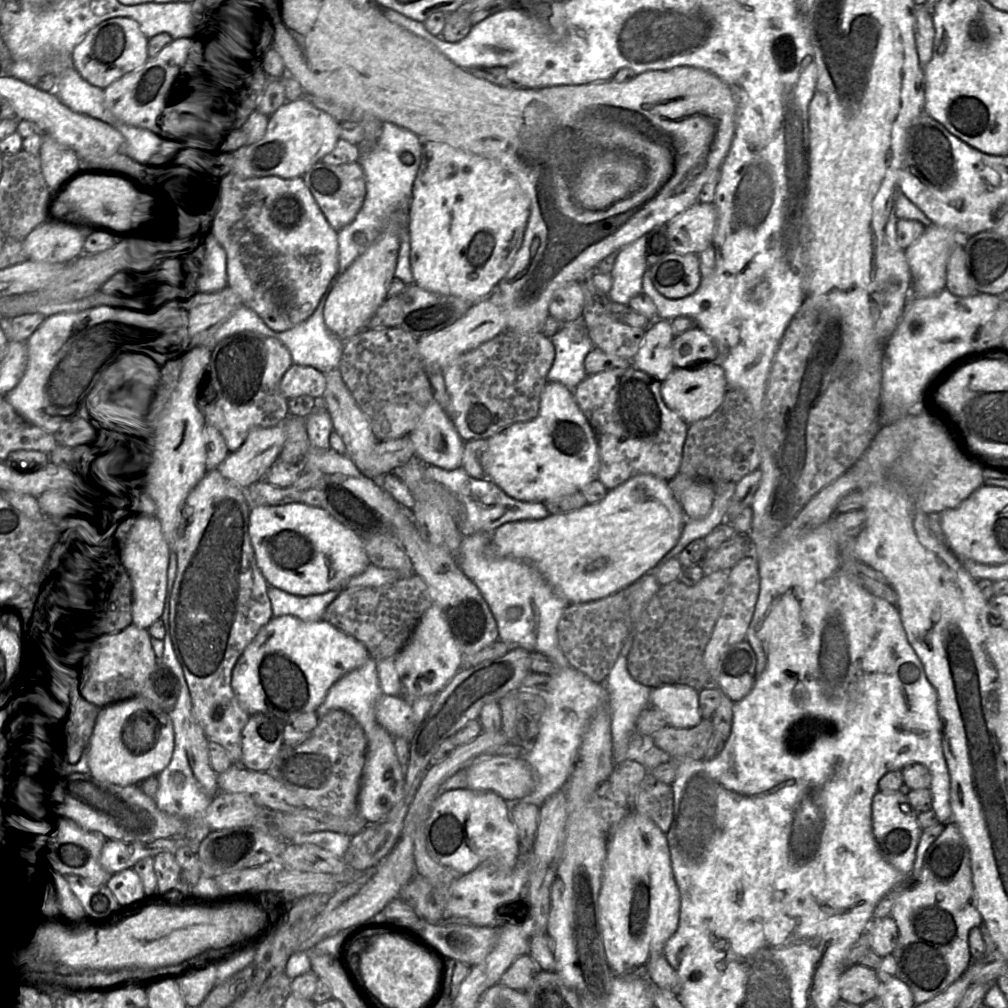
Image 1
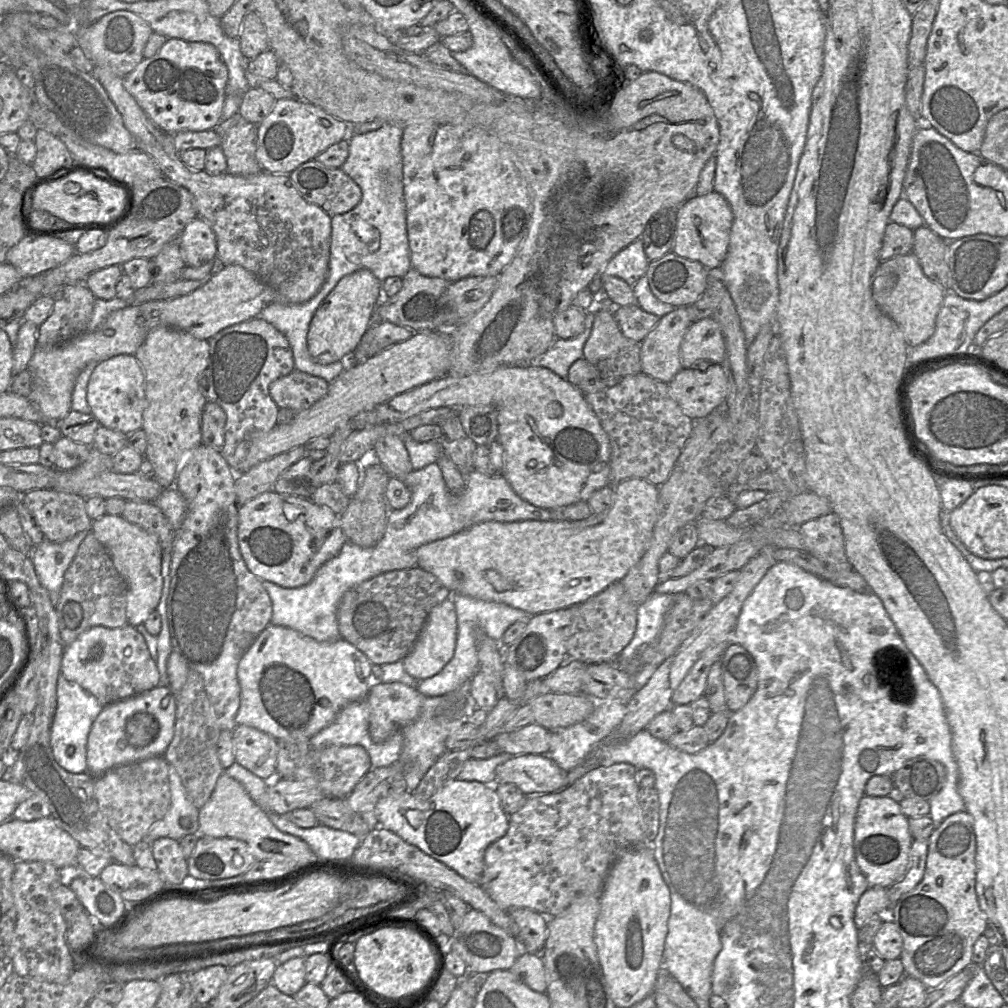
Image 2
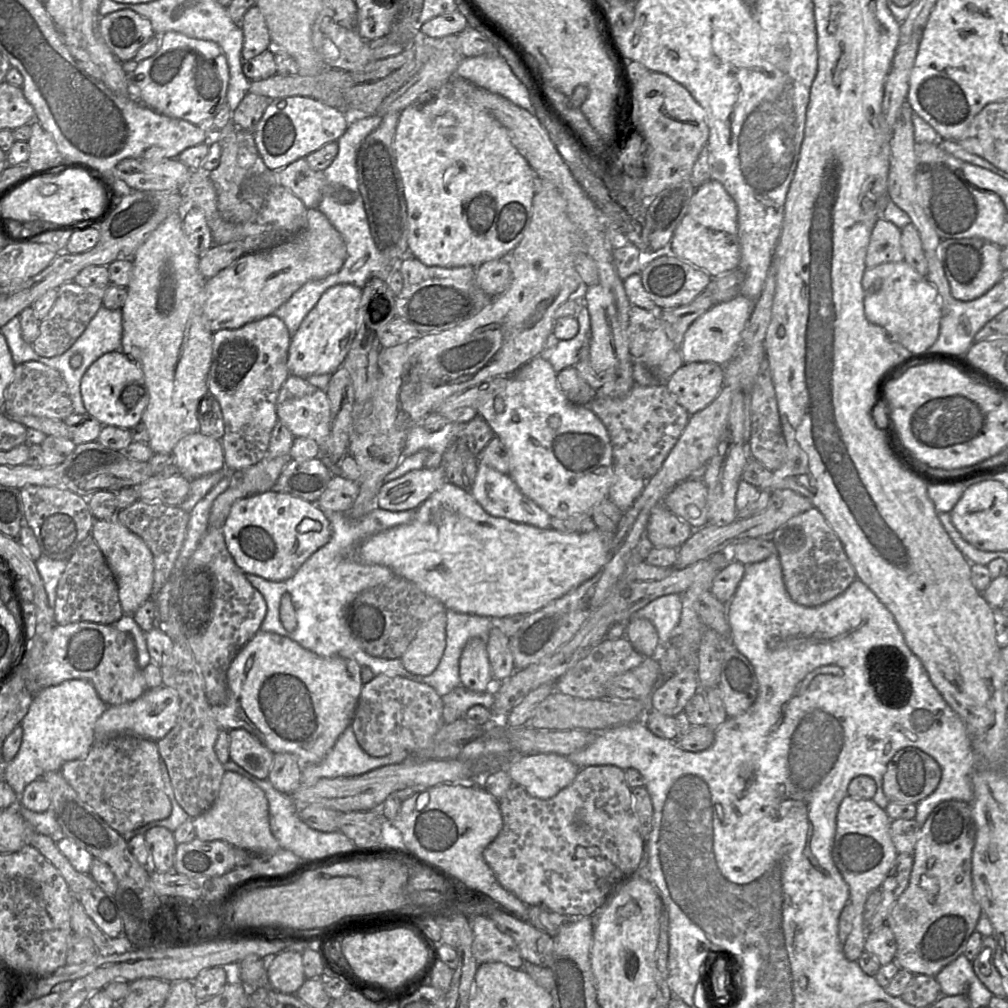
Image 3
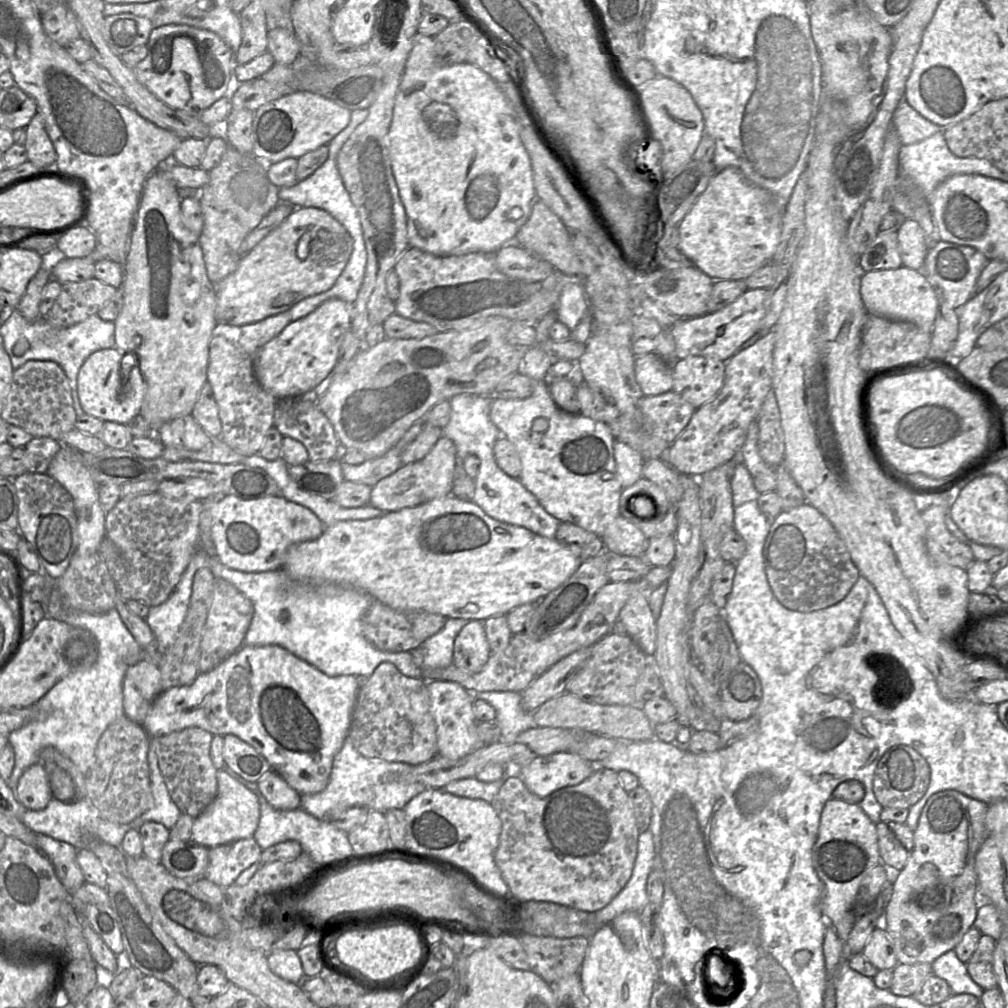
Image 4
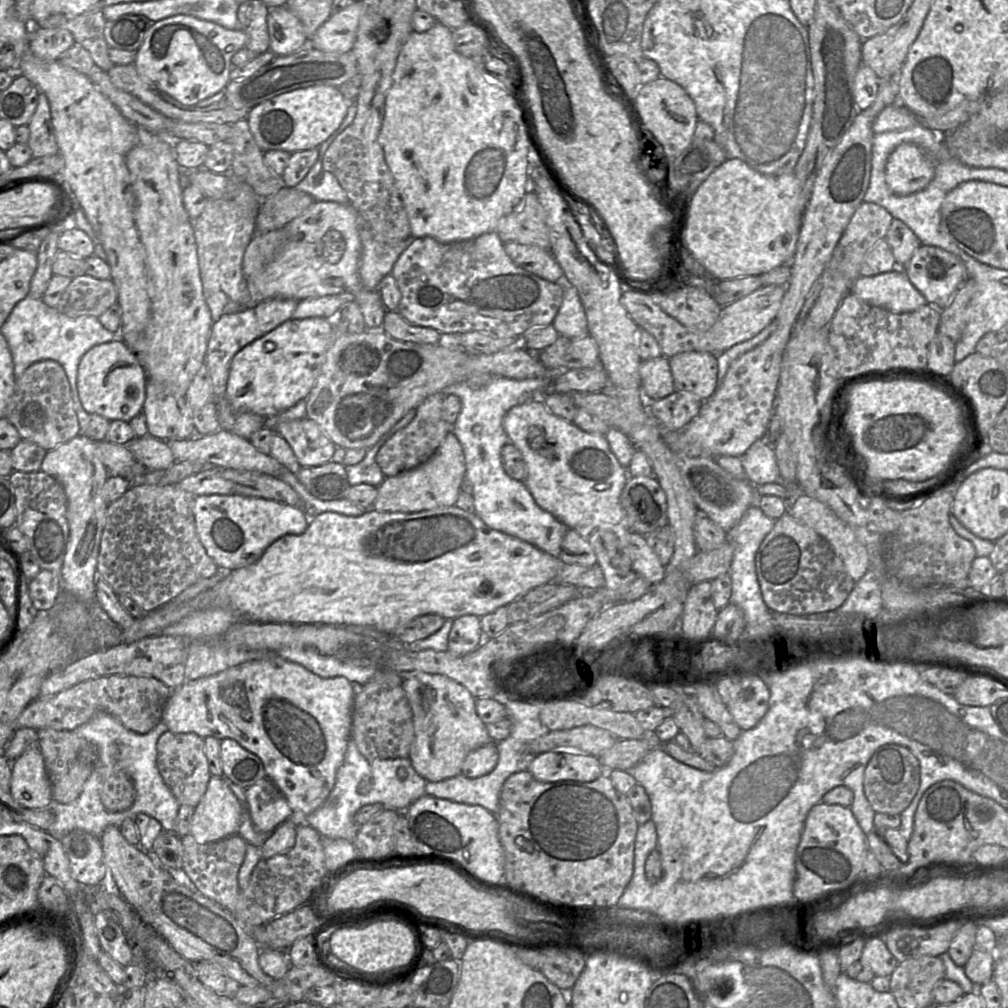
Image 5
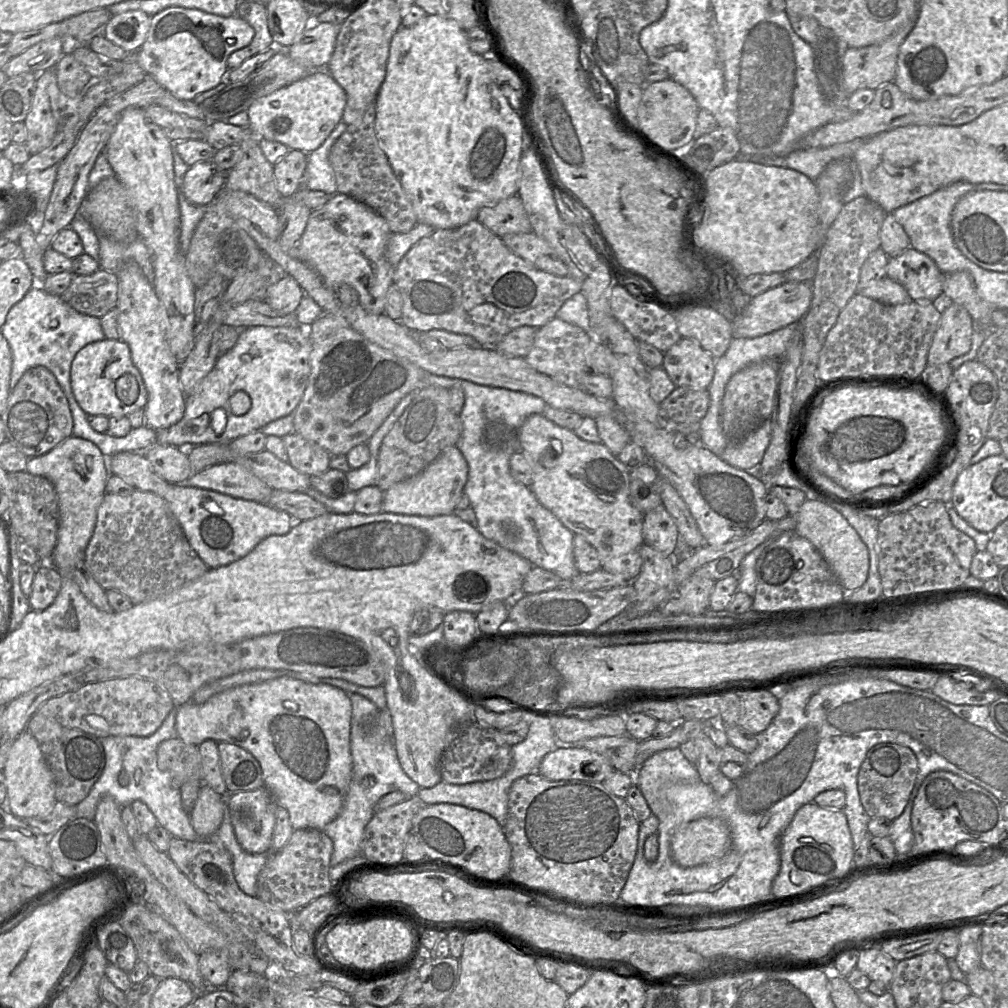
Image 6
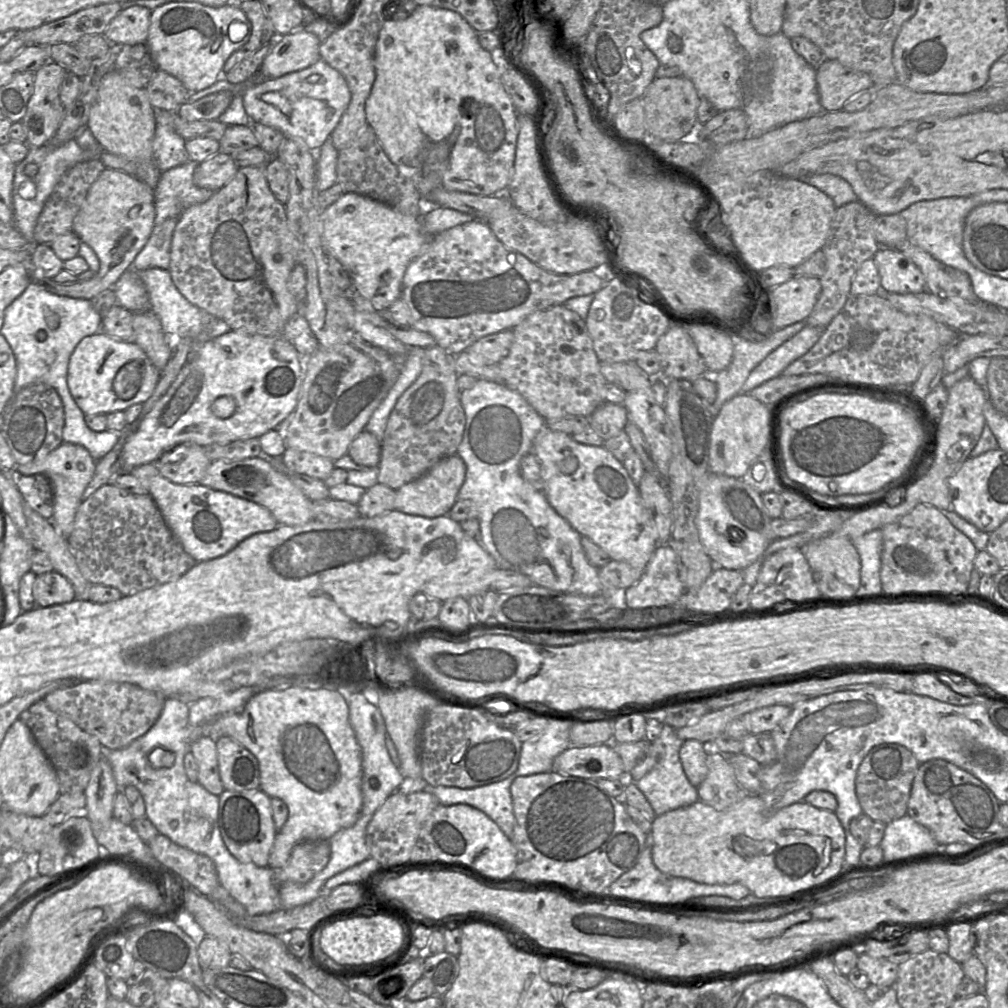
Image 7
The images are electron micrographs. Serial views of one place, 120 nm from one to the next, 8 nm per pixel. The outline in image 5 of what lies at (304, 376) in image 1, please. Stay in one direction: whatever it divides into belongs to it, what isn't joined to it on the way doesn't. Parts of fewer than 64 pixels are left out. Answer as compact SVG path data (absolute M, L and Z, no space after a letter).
M306 417L281 422L274 432L288 442L300 467L315 467L328 463L337 448L318 424Z

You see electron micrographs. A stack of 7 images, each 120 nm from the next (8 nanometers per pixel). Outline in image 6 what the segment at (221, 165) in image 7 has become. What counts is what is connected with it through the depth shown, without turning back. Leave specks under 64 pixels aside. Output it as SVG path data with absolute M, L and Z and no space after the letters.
M212 160L190 166L185 173L181 192L192 204L208 206L225 186L227 173L220 170Z

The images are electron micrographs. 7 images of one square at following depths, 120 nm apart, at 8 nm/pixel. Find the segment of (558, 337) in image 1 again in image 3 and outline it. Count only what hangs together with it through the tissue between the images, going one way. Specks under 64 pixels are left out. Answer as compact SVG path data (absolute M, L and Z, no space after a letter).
M586 305L581 307L576 319L579 330L575 337L569 340L551 341L539 354L553 366L556 373L574 366L578 361L580 349L588 342L591 322Z

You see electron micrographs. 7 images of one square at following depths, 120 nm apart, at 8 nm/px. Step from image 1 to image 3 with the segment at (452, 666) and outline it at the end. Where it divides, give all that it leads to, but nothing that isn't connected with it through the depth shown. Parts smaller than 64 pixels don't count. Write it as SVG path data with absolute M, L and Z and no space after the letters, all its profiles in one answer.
M446 611L428 620L402 655L404 668L419 676L430 675L440 663L446 647Z

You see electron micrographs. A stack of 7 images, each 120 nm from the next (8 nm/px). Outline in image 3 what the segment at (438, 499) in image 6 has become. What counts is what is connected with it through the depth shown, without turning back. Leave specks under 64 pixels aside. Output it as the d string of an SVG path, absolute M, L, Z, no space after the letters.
M442 466L412 470L385 482L378 493L378 507L393 512L417 509L446 482Z

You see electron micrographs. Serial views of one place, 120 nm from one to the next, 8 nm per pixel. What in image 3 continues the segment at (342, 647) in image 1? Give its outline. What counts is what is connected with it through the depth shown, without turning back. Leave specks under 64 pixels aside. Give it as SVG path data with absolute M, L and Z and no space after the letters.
M259 630L232 661L227 671L228 700L224 705L213 706L213 714L220 729L229 731L236 728L243 728L256 736L273 753L291 753L299 759L302 765L315 764L323 760L339 736L351 724L363 686L360 672L360 665L352 659L341 656L321 657L286 636Z

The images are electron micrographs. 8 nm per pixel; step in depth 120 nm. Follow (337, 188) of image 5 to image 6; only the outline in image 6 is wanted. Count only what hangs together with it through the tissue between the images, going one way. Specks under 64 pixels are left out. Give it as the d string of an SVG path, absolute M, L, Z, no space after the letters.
M340 120L325 141L308 154L307 168L303 176L305 188L322 191L331 196L338 192L335 174L329 163L329 152L346 128L347 125Z

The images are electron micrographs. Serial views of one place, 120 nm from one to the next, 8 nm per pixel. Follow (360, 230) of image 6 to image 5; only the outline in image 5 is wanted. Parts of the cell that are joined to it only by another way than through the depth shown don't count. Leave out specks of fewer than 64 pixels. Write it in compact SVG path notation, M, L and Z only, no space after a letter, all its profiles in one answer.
M313 202L299 217L283 227L285 241L275 258L247 279L247 288L253 303L272 298L300 301L345 293L359 305L366 331L382 332L387 310L378 289L368 290L358 272L361 255L358 219L359 216L350 203Z

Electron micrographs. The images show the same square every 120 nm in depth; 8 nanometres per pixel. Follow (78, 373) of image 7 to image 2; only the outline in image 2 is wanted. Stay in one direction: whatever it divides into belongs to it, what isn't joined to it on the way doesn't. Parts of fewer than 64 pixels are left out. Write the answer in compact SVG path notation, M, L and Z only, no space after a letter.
M120 354L95 364L87 385L87 403L101 426L126 435L142 428L146 406L144 373L134 355Z

